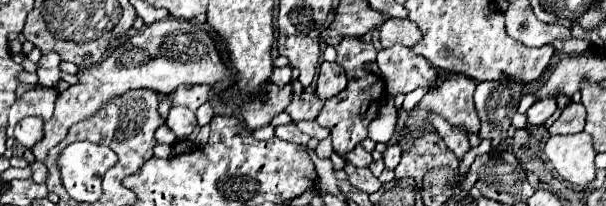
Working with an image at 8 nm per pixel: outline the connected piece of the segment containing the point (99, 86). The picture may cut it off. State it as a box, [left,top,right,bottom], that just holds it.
[31,16,233,182]

